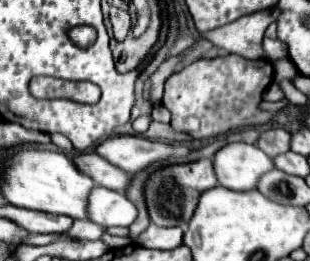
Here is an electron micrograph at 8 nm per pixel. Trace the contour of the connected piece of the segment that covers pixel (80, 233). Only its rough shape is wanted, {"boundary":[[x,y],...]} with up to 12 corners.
{"boundary":[[75,220],[67,232],[69,238],[99,240],[105,228]]}

